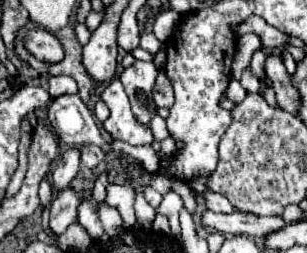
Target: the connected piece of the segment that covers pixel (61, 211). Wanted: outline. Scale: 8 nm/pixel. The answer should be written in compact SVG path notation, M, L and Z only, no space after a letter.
M70 187L62 189L58 197L50 205L50 231L56 235L62 235L72 223L76 223L78 213L78 193Z

